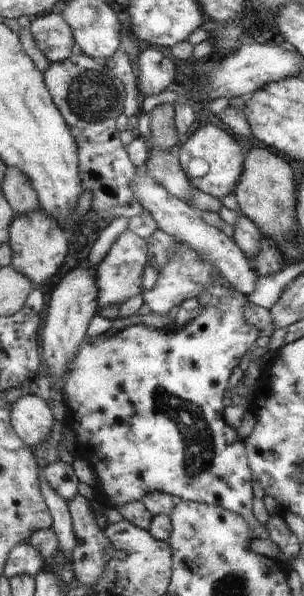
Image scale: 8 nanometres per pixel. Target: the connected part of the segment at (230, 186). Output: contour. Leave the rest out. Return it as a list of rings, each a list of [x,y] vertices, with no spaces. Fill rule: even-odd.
[[[204,124],[192,132],[184,143],[178,144],[174,151],[187,182],[193,188],[197,188],[197,190],[201,190],[201,192],[216,199],[221,199],[225,194],[232,194],[233,190],[235,190],[235,184],[241,178],[245,153],[241,151],[231,134],[214,124]],[[191,158],[201,158],[207,164],[208,168],[205,175],[193,177],[186,171],[187,162]]]

